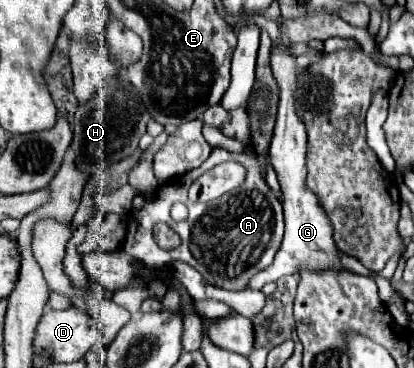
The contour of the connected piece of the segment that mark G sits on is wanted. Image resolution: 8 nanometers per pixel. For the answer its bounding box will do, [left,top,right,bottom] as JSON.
[249,34,343,290]

